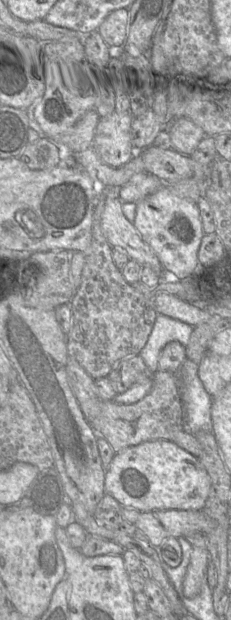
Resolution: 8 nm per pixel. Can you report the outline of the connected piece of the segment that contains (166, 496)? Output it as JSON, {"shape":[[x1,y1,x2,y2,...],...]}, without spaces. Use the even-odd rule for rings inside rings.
{"shape":[[156,439,128,446,114,454,105,472,105,492,123,507,140,512,202,510,210,490,210,477,199,459,174,441]]}

